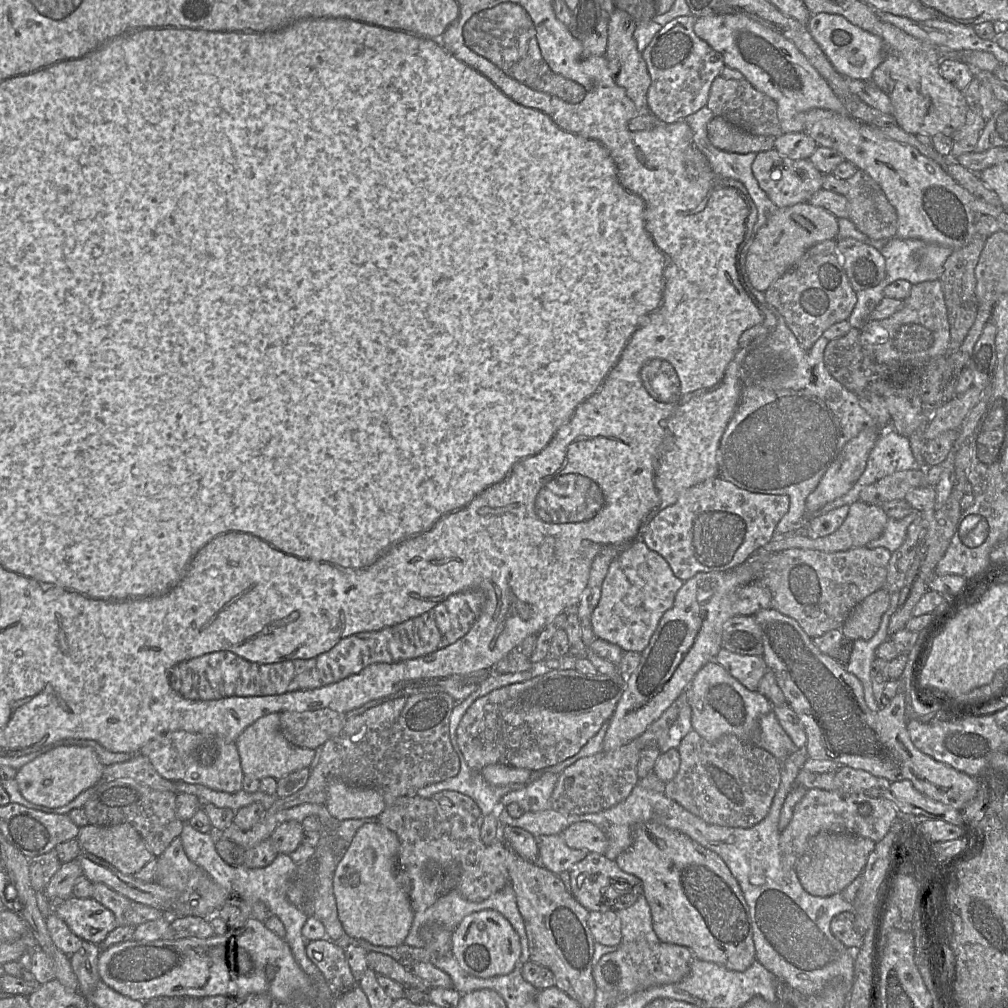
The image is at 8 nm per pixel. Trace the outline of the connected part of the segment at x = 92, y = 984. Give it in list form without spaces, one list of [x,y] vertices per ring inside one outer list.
[[[84,941],[81,948],[70,955],[71,967],[79,983],[78,991],[87,998],[101,981],[98,971],[100,952],[97,944]]]

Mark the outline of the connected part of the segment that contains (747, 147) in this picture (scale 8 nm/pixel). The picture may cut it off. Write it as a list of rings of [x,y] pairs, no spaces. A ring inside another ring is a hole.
[[[717,115],[708,122],[707,134],[716,148],[739,154],[771,150],[776,139],[773,136],[750,134]]]

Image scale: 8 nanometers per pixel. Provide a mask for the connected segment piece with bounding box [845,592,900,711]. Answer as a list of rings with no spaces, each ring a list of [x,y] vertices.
[[[890,593],[889,608],[882,616],[876,634],[869,640],[858,639],[854,641],[851,656],[845,665],[845,669],[861,681],[864,689],[865,703],[872,711],[879,711],[884,707],[876,702],[873,694],[870,677],[871,664],[876,659],[875,652],[877,647],[890,639],[888,626],[890,618],[898,606],[899,599],[900,595],[898,593]]]

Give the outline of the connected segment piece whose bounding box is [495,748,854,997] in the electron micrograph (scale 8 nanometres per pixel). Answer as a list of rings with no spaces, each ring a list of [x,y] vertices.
[[[803,748],[781,760],[781,781],[769,812],[763,820],[750,828],[707,823],[664,793],[648,790],[639,782],[625,800],[596,813],[563,815],[553,809],[546,809],[527,811],[519,818],[512,818],[507,807],[499,802],[495,815],[501,826],[522,828],[534,837],[560,834],[576,822],[591,822],[605,833],[608,847],[604,856],[614,861],[631,845],[633,831],[641,823],[656,822],[684,833],[701,846],[717,853],[737,880],[750,911],[756,960],[802,996],[811,996],[834,978],[851,981],[853,986],[854,953],[830,930],[832,919],[842,912],[853,911],[853,903],[846,901],[841,893],[826,897],[810,895],[802,887],[795,868],[785,863],[779,845],[780,812],[794,787],[798,772],[808,758]]]

